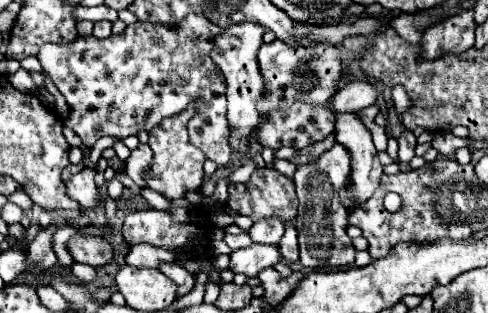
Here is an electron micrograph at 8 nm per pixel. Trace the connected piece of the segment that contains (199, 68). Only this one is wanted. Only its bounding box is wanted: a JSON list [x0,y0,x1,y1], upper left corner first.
[38,16,230,166]

